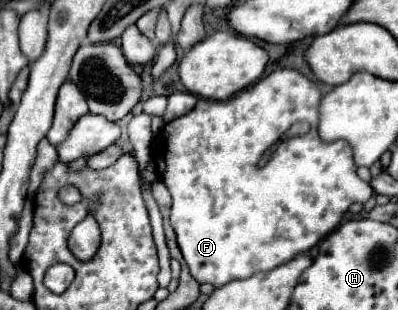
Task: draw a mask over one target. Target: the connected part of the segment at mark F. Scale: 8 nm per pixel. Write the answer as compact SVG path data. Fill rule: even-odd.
M277 69L277 71L273 71L273 73L265 75L265 77L261 77L261 81L257 81L257 83L251 85L249 89L243 89L241 93L237 93L235 97L231 97L229 101L199 99L193 111L189 111L187 115L179 117L179 119L175 119L175 121L171 121L171 123L167 123L167 125L161 129L161 133L157 135L153 159L157 161L155 165L157 165L157 171L159 171L159 175L161 175L161 181L165 183L165 187L169 189L171 197L173 197L171 225L173 225L173 229L175 229L177 243L179 243L179 249L181 249L181 253L183 253L187 265L189 265L189 271L191 271L191 275L193 275L199 283L211 283L211 285L215 285L215 287L221 287L221 285L225 285L225 283L229 283L229 281L245 279L245 277L251 277L251 275L255 275L255 273L259 273L259 271L271 271L271 269L279 267L279 265L291 261L293 257L311 251L311 247L315 247L327 233L331 233L331 231L339 225L343 213L345 213L353 203L357 203L357 201L359 201L359 203L367 203L367 201L371 199L373 189L371 189L369 183L365 183L363 179L359 179L357 167L355 167L355 163L353 163L353 151L351 151L349 143L347 143L347 141L323 143L321 137L319 137L319 133L317 133L317 125L319 125L319 101L321 101L321 97L323 97L323 95L321 95L317 83L309 81L309 79L307 79L305 75L301 75L299 71L295 71L295 69ZM297 121L309 121L309 125L311 125L309 133L305 133L305 135L301 135L301 137L291 137L291 139L279 141L279 139L283 137L283 133L285 133L293 123L297 123ZM277 141L279 141L279 145L277 145L277 149L271 153L269 163L267 163L263 169L259 169L257 163L259 163L263 151L267 151L267 149L269 149L273 143L277 143Z

